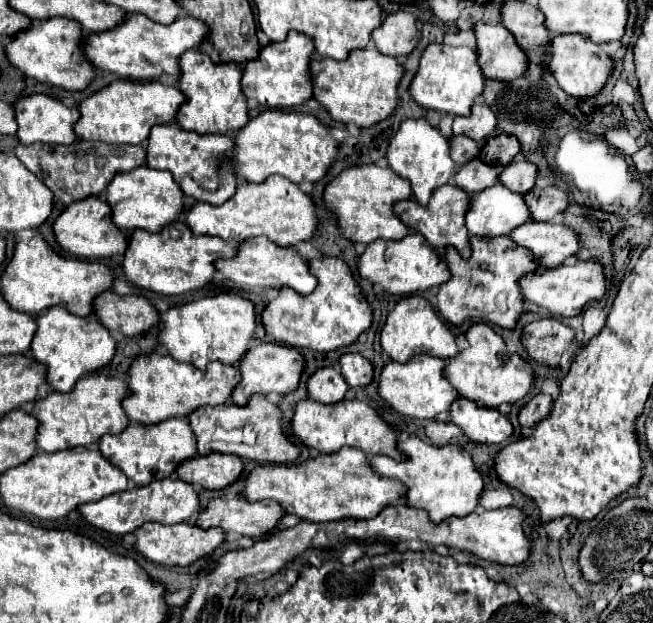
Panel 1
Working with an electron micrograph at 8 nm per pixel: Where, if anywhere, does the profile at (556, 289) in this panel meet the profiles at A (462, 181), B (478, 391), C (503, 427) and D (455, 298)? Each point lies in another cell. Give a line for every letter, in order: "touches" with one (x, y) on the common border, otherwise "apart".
A: apart
B: apart
C: apart
D: touches (519, 279)

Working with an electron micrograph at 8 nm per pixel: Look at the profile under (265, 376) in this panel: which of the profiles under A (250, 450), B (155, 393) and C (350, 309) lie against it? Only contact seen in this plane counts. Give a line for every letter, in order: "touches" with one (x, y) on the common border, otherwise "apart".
A: touches (247, 399)
B: touches (236, 384)
C: touches (284, 344)

